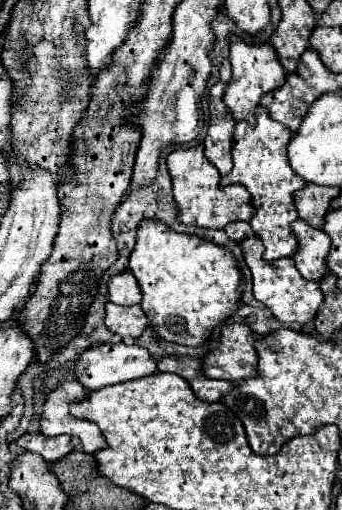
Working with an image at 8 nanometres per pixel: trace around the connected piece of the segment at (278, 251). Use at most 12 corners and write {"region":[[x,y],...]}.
{"region":[[257,108],[237,122],[233,170],[219,186],[251,194],[251,228],[265,260],[293,256],[299,242],[289,166],[291,132]]}

